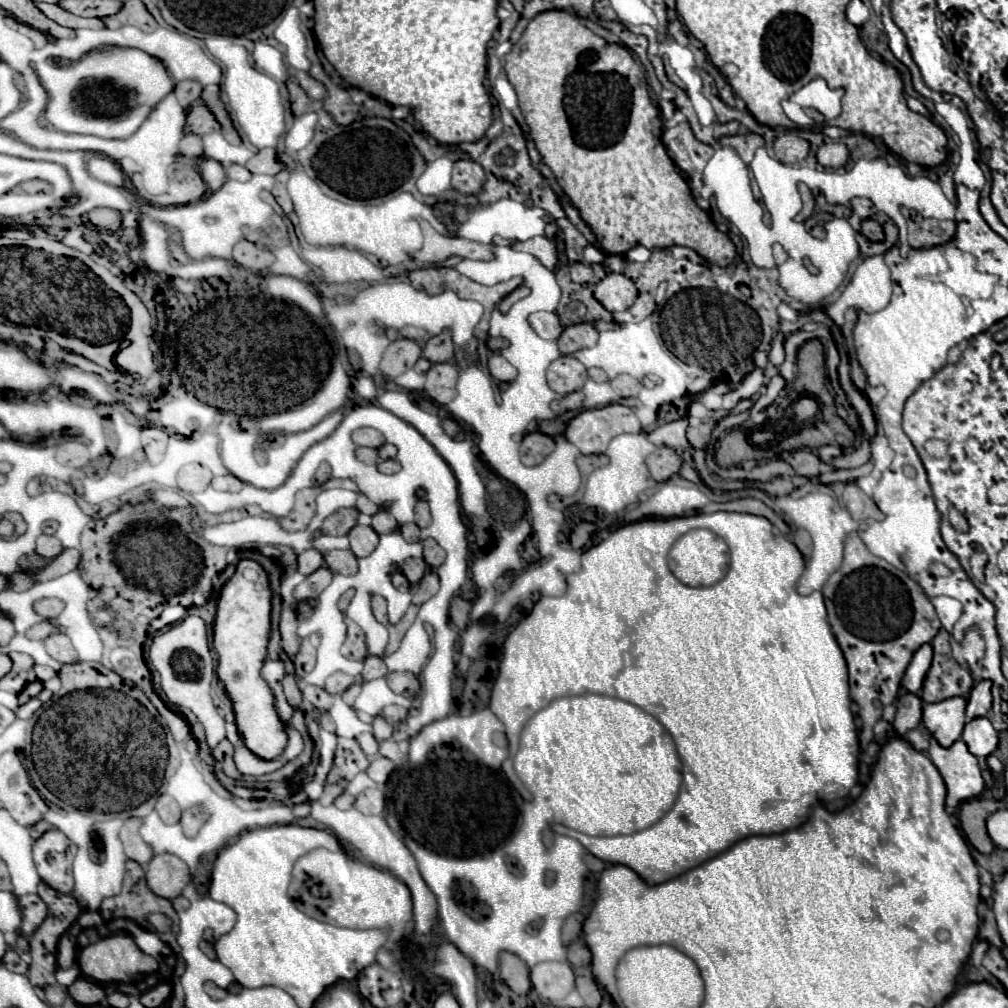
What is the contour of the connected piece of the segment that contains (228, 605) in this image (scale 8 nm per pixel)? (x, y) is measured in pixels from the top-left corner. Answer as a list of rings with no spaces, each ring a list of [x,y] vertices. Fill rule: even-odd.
[[[243,558],[237,564],[237,572],[221,590],[213,634],[213,648],[219,656],[217,676],[233,702],[235,722],[245,746],[265,760],[281,756],[287,746],[287,732],[277,714],[275,696],[261,676],[271,634],[271,584],[259,562]]]

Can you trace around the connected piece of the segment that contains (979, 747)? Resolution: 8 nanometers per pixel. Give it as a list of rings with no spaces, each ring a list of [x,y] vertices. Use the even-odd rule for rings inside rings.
[[[987,716],[967,722],[961,738],[969,746],[969,752],[975,754],[977,758],[991,756],[997,750],[997,742],[999,742],[997,730],[993,728],[993,724]]]

